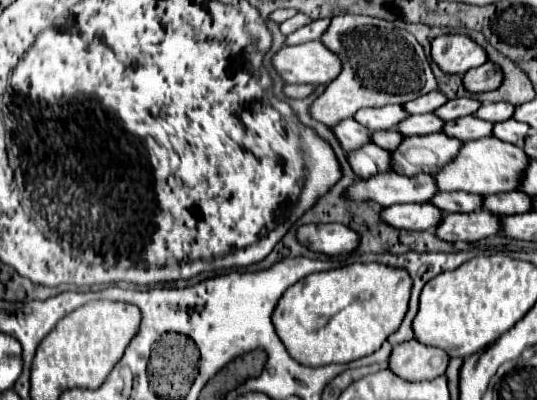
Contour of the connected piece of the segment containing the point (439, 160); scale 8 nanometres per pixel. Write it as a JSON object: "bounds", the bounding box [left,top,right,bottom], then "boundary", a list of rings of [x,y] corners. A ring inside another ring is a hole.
{"bounds":[390,132,460,176],"boundary":[[[442,132],[430,136],[410,136],[404,138],[394,152],[390,152],[390,166],[394,172],[406,176],[416,176],[420,172],[436,174],[442,166],[456,158],[460,148],[460,140]]]}

